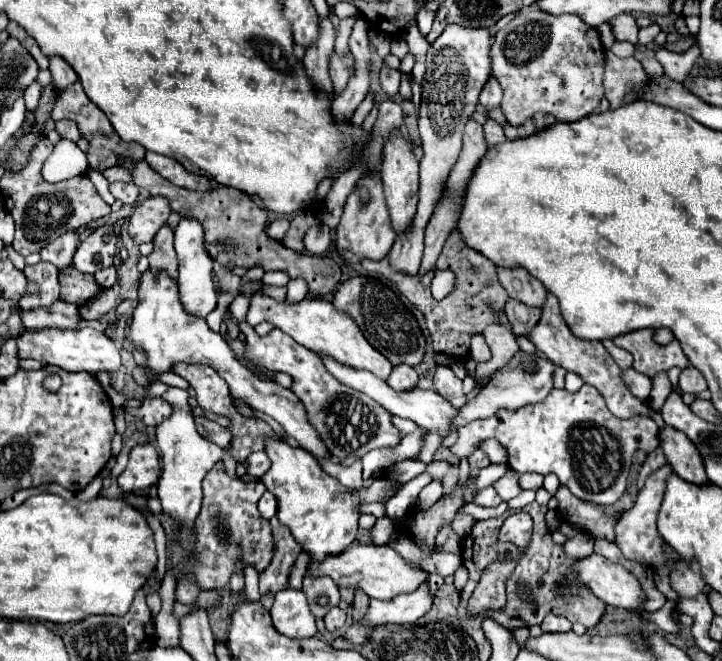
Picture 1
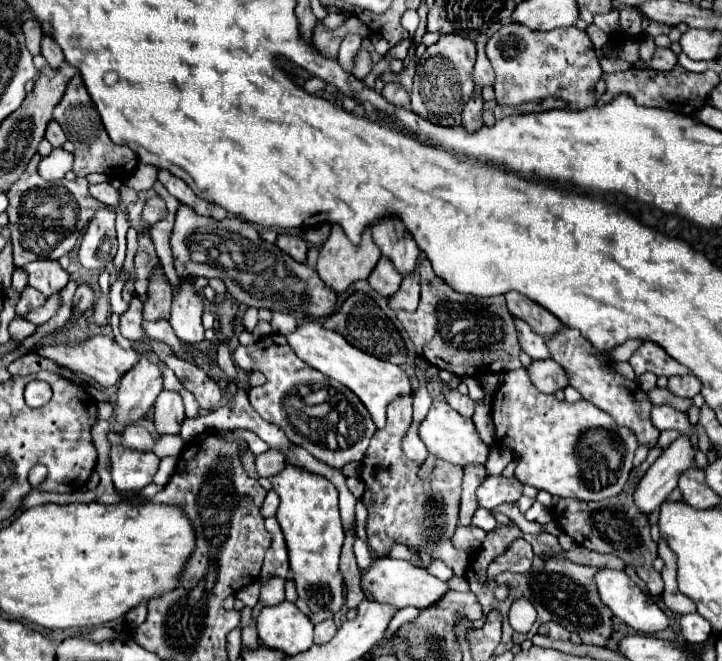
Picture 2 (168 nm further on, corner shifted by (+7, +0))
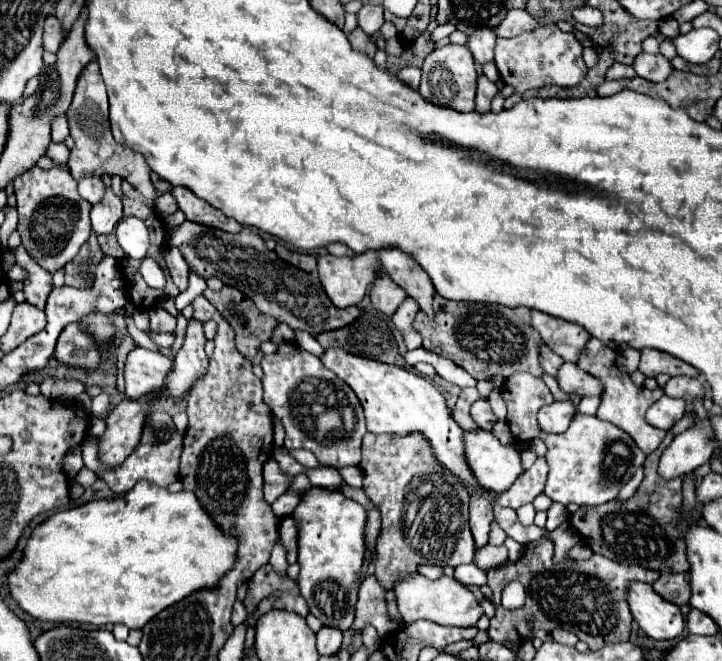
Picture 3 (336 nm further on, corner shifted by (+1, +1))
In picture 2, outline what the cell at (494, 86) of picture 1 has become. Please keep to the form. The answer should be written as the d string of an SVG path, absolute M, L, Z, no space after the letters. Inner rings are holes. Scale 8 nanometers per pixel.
M477 41L477 63L473 69L473 79L475 79L475 85L481 89L495 83L495 73L491 69L487 55L485 55L485 43L483 41Z

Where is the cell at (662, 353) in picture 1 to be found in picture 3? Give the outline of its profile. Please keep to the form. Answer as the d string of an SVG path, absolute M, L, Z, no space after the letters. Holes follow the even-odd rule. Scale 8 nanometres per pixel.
M643 348L641 350L639 370L647 378L655 378L661 372L665 372L669 376L679 376L679 374L685 374L685 376L691 376L691 378L699 378L701 376L701 372L697 368L693 368L691 364L687 364L687 362L667 354L667 352L655 350L655 348Z

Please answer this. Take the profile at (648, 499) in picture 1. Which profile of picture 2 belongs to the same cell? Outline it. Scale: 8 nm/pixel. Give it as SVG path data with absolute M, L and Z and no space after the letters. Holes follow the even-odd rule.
M689 437L675 439L661 457L645 471L637 489L635 489L635 503L637 507L649 515L669 497L669 493L677 487L679 475L689 469L693 463L693 447Z

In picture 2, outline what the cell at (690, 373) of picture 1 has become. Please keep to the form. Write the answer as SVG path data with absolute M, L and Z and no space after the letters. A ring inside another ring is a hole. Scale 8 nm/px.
M677 375L677 377L669 377L669 385L667 389L679 397L693 397L701 391L701 381L695 375Z

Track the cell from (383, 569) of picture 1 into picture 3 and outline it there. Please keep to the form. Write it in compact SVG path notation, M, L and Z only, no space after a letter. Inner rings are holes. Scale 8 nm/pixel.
M415 574L397 582L393 592L397 594L397 606L403 616L403 624L407 626L423 618L441 626L467 628L467 626L475 626L477 620L483 616L483 608L479 606L473 592L469 592L463 584L455 582L455 578L449 578L449 576L441 576L439 580L433 582L421 574Z

